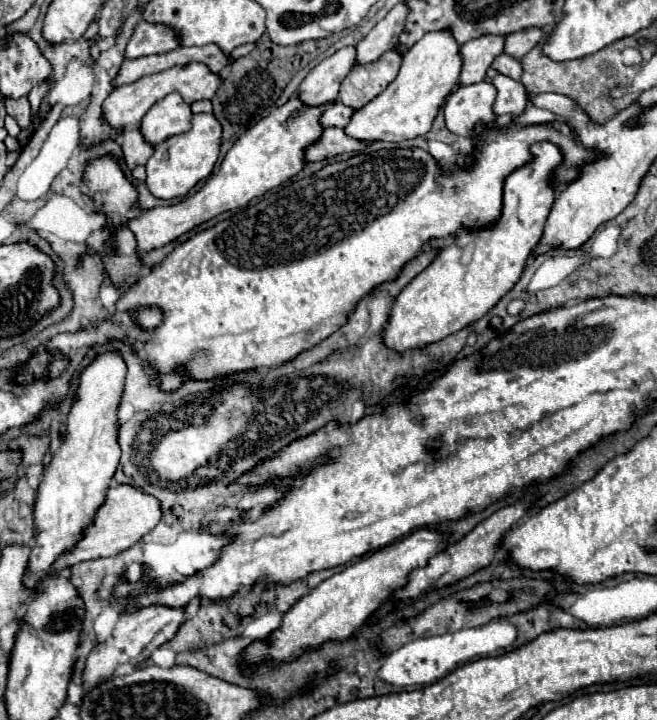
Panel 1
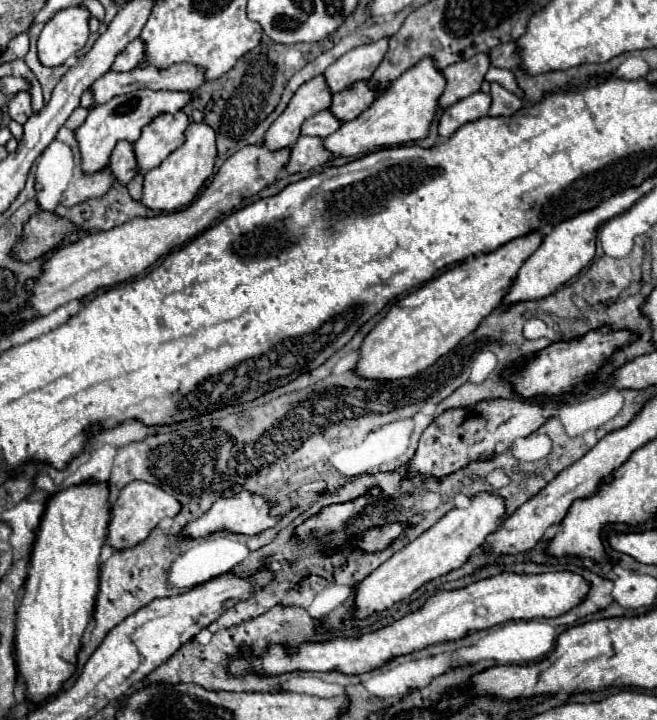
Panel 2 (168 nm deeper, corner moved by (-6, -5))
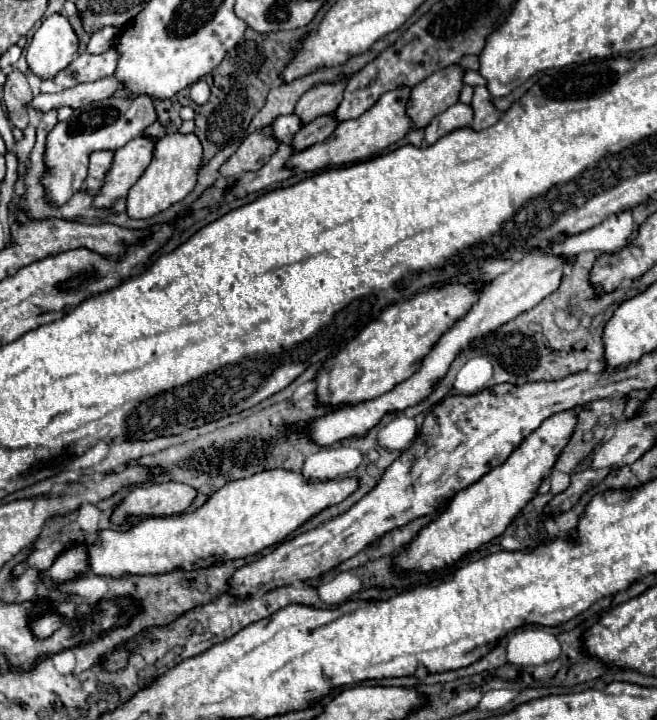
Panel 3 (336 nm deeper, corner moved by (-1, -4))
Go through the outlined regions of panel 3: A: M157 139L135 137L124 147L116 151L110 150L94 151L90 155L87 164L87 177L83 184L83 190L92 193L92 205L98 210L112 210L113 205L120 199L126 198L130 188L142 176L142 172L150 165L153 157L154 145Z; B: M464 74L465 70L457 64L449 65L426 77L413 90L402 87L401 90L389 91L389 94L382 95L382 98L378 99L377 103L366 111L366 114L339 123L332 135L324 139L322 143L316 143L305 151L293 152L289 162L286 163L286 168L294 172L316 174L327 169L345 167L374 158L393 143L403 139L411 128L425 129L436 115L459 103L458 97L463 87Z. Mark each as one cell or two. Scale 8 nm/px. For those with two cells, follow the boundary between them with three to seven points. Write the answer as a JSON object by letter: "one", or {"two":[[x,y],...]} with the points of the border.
{"A":{"two":[[114,152],[110,166],[103,175],[101,185],[92,193]]},"B":{"two":[[411,90],[405,104],[405,114],[413,127]]}}

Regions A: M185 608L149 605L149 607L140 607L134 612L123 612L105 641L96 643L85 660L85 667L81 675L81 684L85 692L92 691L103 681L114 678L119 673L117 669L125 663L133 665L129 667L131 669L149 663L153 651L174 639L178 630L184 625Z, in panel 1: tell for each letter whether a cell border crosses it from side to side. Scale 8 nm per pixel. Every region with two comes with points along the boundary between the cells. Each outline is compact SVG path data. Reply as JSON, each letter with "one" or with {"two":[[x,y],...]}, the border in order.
{"A":"one"}

